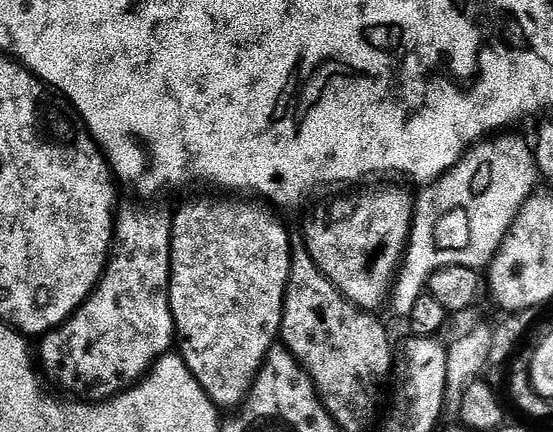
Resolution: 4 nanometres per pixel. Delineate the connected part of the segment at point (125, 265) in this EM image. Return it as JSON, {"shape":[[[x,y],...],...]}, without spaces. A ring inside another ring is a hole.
{"shape":[[[146,198],[135,199],[132,218],[126,212],[126,220],[116,220],[111,260],[99,284],[63,323],[39,341],[38,364],[42,372],[44,367],[43,375],[48,375],[62,391],[69,392],[72,395],[69,397],[107,398],[121,386],[139,381],[171,349],[168,347],[173,347],[174,329],[168,301],[172,218],[173,213],[164,205],[151,204]],[[122,224],[126,224],[128,240],[124,240]]]}

